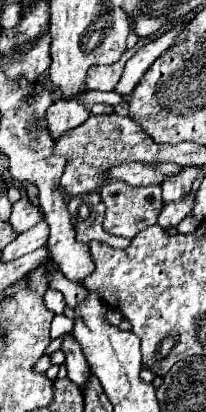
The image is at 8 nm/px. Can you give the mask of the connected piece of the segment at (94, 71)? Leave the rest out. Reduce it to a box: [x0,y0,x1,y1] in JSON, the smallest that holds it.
[85,24,169,91]

